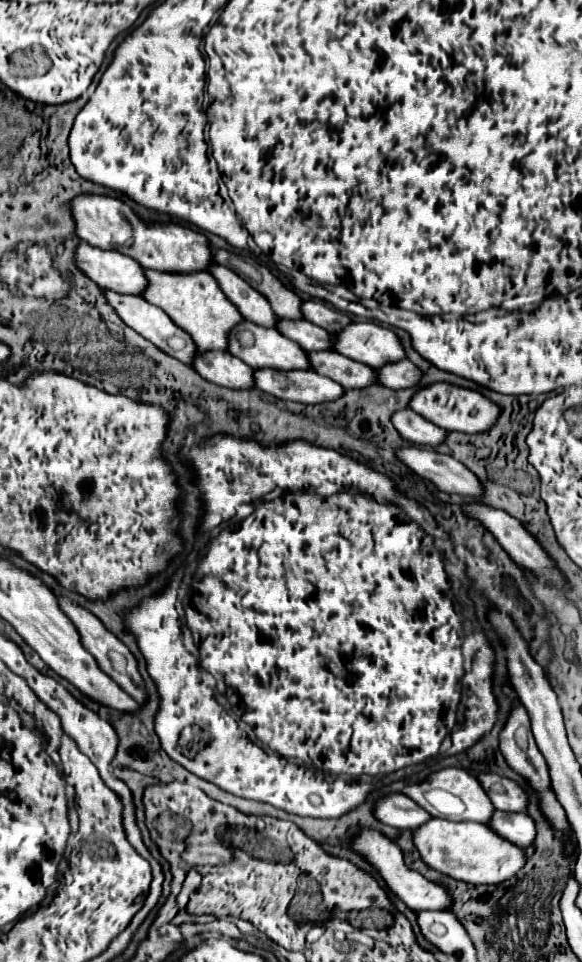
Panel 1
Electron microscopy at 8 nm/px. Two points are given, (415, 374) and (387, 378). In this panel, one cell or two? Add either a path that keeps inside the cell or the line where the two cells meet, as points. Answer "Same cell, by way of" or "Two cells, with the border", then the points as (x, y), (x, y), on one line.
Same cell, by way of (403, 382)

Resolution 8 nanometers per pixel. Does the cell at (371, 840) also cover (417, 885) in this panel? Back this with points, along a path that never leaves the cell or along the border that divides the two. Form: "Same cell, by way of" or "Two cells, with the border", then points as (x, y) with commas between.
Same cell, by way of (378, 856)

